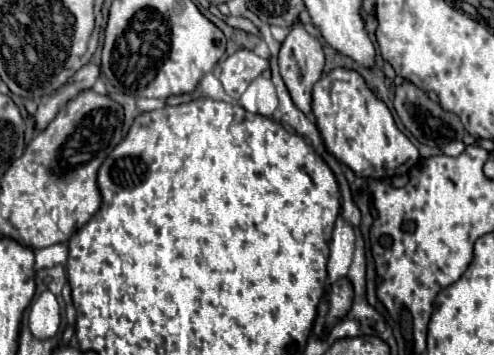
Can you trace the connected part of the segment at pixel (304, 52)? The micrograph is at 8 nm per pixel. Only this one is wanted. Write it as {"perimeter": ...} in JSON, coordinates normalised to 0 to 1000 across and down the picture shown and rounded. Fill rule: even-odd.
{"perimeter":[[[599,59],[587,76],[587,87],[583,87],[583,99],[579,99],[579,110],[575,110],[571,132],[567,132],[563,183],[567,183],[571,223],[575,223],[575,234],[579,234],[583,256],[587,256],[587,273],[595,279],[595,296],[607,313],[615,313],[619,324],[628,324],[632,318],[632,245],[648,223],[648,211],[656,200],[656,144],[652,144],[648,115],[640,104],[632,104],[615,82],[611,59]]]}

